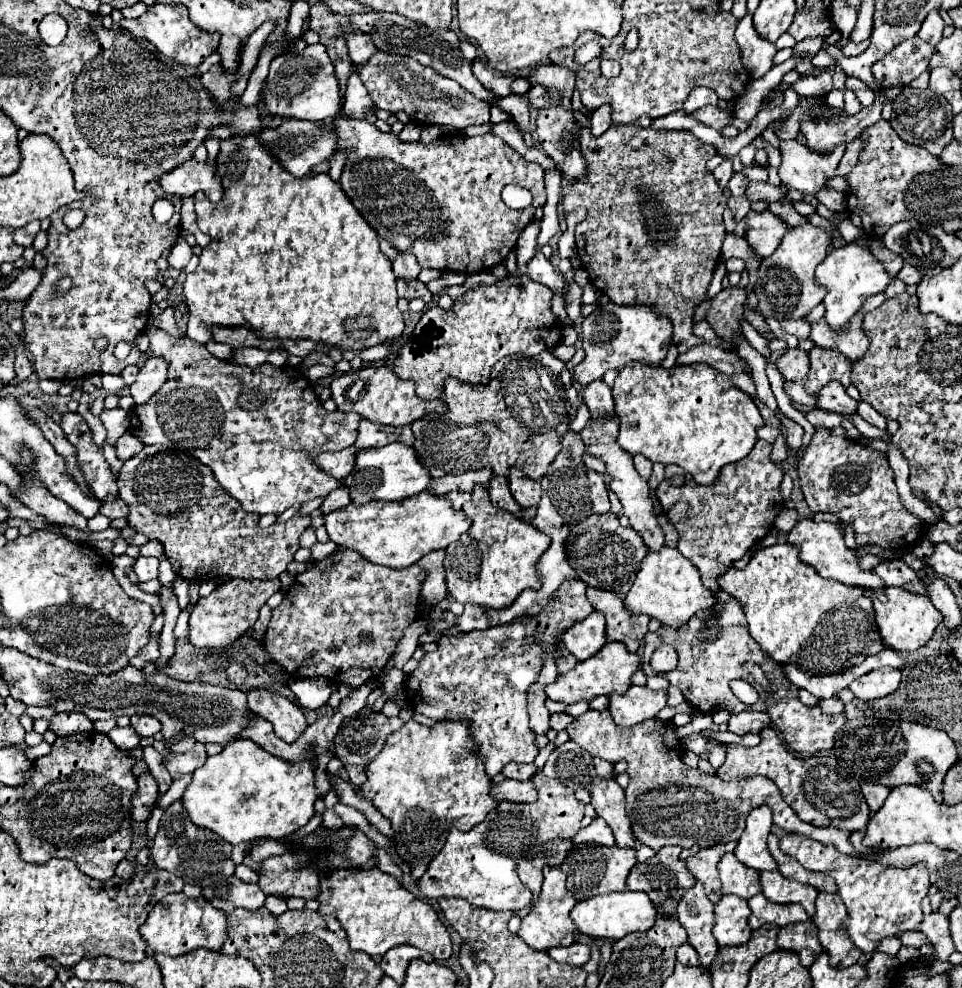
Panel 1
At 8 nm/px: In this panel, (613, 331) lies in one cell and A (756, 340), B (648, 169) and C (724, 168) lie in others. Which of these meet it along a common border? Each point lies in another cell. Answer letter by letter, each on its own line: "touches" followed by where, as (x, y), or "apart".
A: apart
B: touches (652, 309)
C: apart

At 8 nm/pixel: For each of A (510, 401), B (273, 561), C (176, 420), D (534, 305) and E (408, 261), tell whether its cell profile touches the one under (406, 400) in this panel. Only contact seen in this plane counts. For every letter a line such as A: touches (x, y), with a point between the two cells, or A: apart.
A: touches (416, 420)
B: apart
C: touches (350, 412)
D: touches (411, 380)
E: apart

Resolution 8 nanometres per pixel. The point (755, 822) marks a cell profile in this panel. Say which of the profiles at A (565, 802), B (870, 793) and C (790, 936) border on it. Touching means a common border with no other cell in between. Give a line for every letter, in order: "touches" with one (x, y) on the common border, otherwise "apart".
A: apart
B: apart
C: apart

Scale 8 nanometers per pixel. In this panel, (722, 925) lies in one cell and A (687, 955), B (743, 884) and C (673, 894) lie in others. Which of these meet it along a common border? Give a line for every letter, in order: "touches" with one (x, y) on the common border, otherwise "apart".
A: apart
B: touches (735, 895)
C: apart

